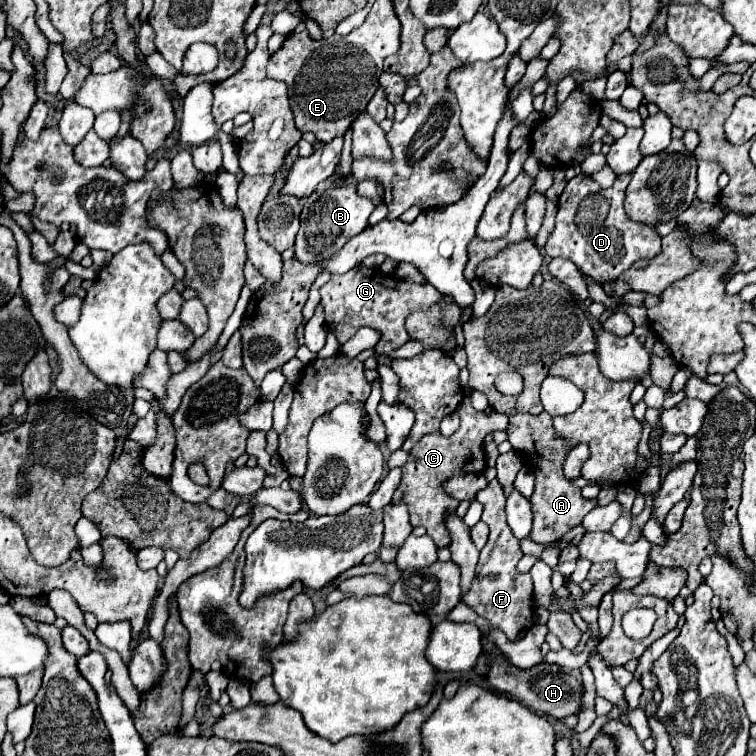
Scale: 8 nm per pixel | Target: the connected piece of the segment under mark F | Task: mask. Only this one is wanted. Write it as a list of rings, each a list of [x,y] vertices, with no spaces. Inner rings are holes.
[[[492,480],[486,490],[478,492],[478,502],[484,504],[484,522],[490,526],[490,536],[496,536],[494,548],[490,548],[490,556],[484,564],[478,564],[480,572],[472,582],[472,590],[464,596],[464,604],[468,604],[478,616],[492,622],[492,626],[500,628],[510,642],[516,640],[516,636],[530,628],[534,624],[534,606],[532,606],[532,576],[520,574],[516,570],[516,564],[524,556],[520,550],[520,540],[512,534],[510,526],[506,524],[506,498],[502,492],[502,486],[498,480]]]

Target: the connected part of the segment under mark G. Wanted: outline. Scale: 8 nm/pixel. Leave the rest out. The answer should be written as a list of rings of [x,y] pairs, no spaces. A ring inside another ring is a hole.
[[[362,264],[354,266],[350,272],[342,276],[332,276],[322,288],[320,288],[326,322],[330,326],[330,332],[338,338],[340,344],[350,340],[358,328],[370,326],[382,332],[382,338],[376,346],[378,352],[392,352],[408,342],[408,332],[404,328],[406,316],[436,304],[442,296],[440,292],[430,284],[416,284],[408,280],[400,280],[391,275],[386,275],[378,268],[366,268]]]

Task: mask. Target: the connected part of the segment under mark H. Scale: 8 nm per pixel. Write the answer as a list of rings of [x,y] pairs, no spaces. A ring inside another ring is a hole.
[[[482,638],[482,646],[484,650],[492,652],[490,656],[490,674],[488,674],[488,682],[490,686],[500,692],[500,694],[510,694],[510,698],[522,702],[524,706],[528,706],[534,712],[542,712],[548,714],[556,720],[564,718],[564,716],[576,716],[582,712],[582,696],[584,696],[584,686],[578,684],[578,680],[566,672],[562,672],[556,664],[548,664],[548,662],[540,662],[530,670],[520,670],[516,666],[512,666],[508,660],[504,660],[504,656],[500,654],[498,648],[494,648],[492,642],[488,642],[486,638]]]

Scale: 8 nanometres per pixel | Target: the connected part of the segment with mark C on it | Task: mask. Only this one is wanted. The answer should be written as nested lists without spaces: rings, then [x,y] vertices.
[[[466,396],[462,404],[458,406],[460,414],[460,428],[452,436],[442,436],[440,432],[432,432],[422,436],[416,446],[410,450],[408,462],[402,466],[402,482],[394,494],[394,500],[406,502],[410,508],[410,524],[412,526],[424,526],[428,530],[428,536],[434,540],[438,548],[450,546],[450,534],[444,526],[444,520],[448,514],[456,514],[456,508],[460,500],[452,498],[444,490],[444,482],[470,472],[484,472],[486,460],[484,460],[484,436],[494,430],[506,430],[508,416],[494,412],[490,418],[484,412],[478,412],[472,408],[470,398]]]

